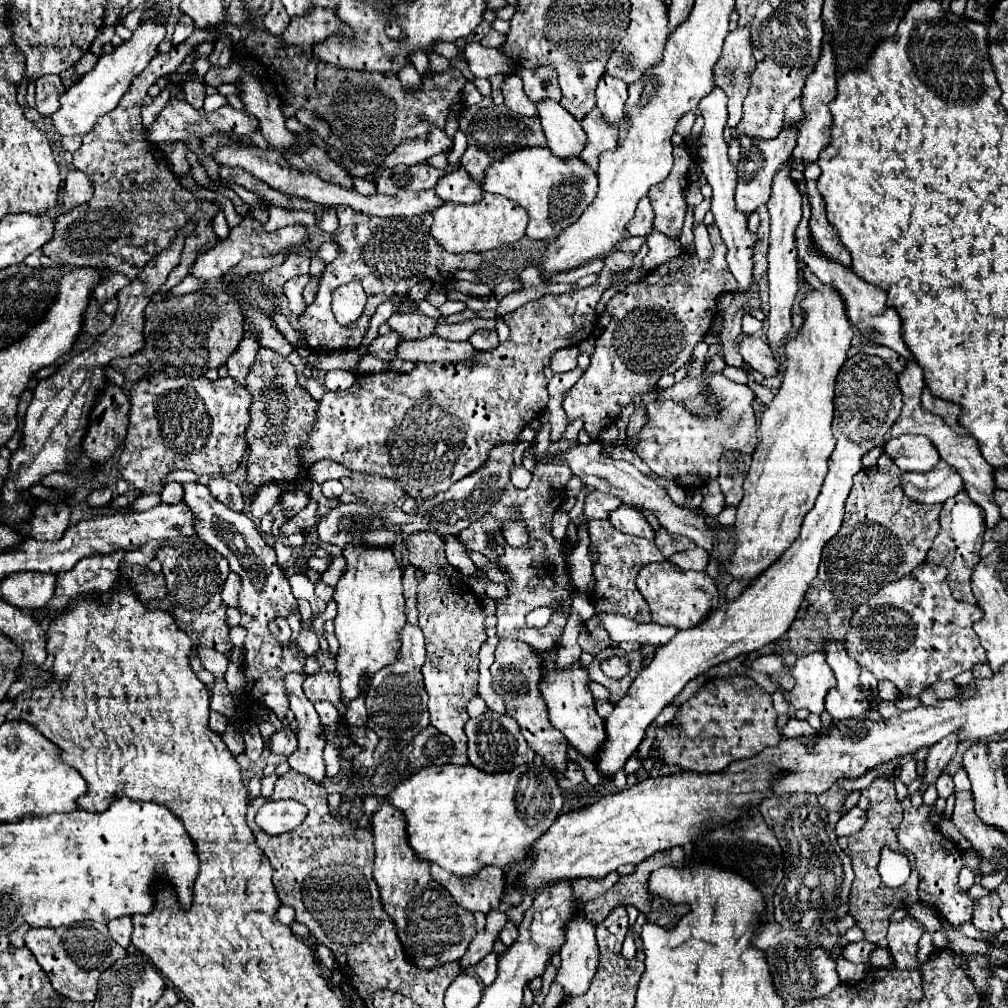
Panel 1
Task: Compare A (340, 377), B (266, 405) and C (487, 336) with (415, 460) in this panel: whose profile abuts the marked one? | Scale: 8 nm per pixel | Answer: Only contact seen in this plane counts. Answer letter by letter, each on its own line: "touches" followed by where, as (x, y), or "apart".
A: touches (344, 389)
B: touches (308, 437)
C: touches (489, 350)

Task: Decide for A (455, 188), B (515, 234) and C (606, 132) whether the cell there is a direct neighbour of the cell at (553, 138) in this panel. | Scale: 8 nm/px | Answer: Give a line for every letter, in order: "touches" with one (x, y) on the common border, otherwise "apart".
A: apart
B: apart
C: touches (585, 135)

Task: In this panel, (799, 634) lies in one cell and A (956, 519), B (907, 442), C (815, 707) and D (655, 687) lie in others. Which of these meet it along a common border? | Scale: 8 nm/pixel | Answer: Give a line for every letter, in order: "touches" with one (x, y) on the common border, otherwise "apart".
A: touches (937, 532)
B: touches (898, 468)
C: touches (811, 653)
D: touches (835, 534)

